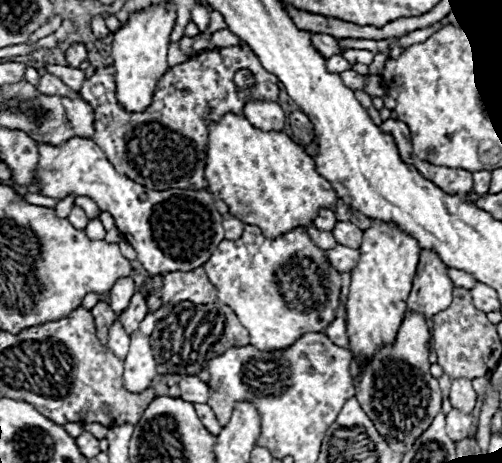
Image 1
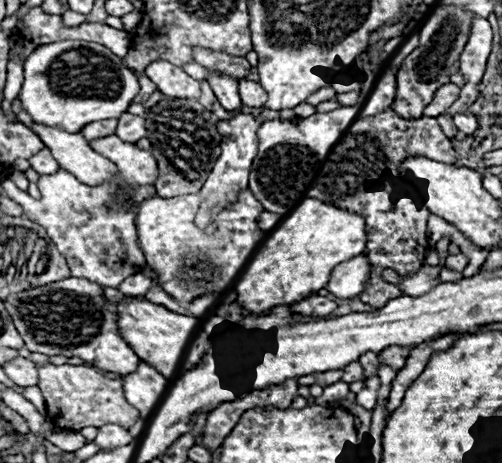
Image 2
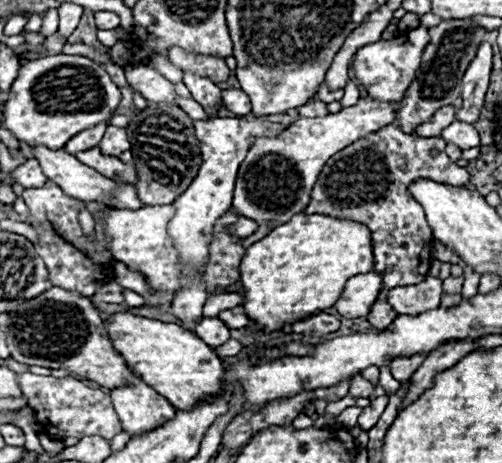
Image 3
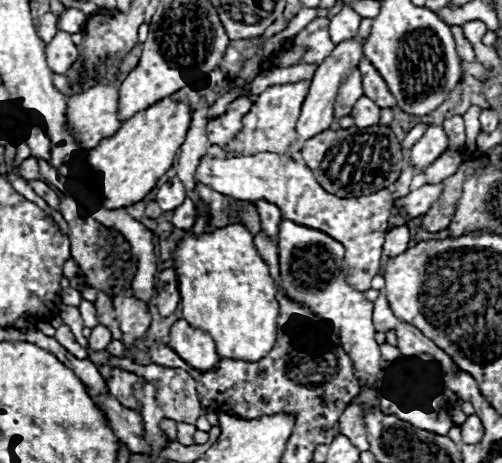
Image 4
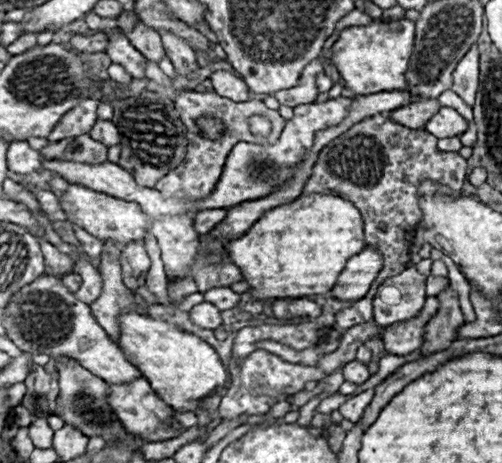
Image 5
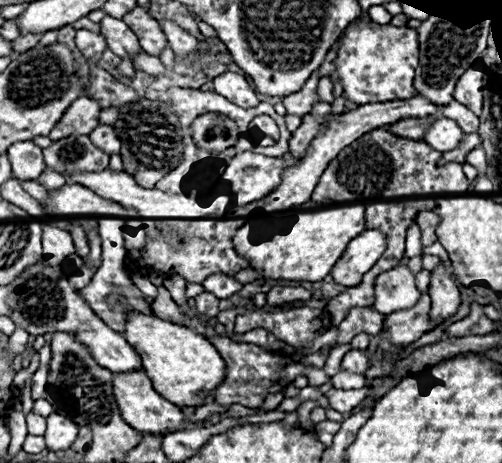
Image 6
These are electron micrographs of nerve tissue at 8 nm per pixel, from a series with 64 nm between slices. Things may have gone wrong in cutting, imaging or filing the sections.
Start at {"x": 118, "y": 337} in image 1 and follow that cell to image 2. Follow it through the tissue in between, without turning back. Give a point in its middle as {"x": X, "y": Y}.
{"x": 197, "y": 72}

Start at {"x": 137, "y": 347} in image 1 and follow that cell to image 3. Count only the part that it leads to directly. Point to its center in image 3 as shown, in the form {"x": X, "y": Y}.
{"x": 152, "y": 86}

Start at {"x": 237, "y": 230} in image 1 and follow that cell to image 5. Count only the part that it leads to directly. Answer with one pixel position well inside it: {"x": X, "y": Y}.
{"x": 203, "y": 221}

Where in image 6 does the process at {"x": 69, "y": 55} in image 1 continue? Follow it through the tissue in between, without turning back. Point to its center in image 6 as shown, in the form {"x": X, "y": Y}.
{"x": 445, "y": 135}

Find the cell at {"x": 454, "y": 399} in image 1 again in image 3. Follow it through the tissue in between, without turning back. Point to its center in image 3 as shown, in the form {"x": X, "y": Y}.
{"x": 1, "y": 382}

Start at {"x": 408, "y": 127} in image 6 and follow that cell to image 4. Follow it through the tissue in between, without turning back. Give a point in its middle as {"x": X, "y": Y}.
{"x": 350, "y": 424}

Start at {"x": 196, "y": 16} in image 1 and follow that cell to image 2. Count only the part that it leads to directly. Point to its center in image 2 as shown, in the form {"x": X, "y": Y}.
{"x": 456, "y": 262}

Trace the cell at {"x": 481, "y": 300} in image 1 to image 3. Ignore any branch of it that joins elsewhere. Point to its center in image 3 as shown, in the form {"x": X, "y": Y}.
{"x": 92, "y": 450}

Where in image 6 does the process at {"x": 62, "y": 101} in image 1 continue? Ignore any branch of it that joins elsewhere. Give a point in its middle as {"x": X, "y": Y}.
{"x": 451, "y": 40}

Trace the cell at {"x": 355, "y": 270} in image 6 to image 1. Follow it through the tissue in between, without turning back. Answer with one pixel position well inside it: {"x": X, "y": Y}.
{"x": 266, "y": 115}

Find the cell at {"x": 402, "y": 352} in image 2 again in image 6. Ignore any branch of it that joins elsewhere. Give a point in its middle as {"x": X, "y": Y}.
{"x": 405, "y": 327}

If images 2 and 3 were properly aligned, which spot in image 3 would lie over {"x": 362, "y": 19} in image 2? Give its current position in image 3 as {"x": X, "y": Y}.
{"x": 342, "y": 25}

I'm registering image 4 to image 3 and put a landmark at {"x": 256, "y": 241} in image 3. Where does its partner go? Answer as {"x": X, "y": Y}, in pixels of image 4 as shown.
{"x": 254, "y": 244}

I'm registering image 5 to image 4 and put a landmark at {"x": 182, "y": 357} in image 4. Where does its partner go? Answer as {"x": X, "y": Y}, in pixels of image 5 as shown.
{"x": 363, "y": 291}

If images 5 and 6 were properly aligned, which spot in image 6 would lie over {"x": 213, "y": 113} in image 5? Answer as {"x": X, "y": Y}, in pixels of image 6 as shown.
{"x": 218, "y": 118}

